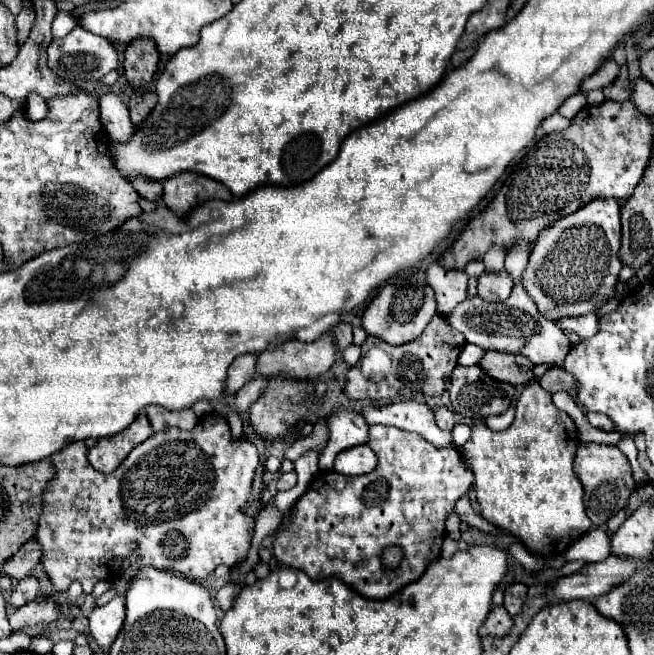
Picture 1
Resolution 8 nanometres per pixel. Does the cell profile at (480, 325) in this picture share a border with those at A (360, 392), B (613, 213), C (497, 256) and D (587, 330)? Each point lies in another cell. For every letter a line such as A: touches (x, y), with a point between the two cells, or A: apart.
A: touches (456, 329)
B: touches (530, 293)
C: touches (504, 259)
D: touches (559, 326)

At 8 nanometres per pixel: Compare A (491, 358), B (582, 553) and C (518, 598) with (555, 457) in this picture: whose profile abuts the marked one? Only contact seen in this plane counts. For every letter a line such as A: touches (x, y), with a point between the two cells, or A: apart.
A: touches (528, 383)
B: touches (577, 538)
C: apart

